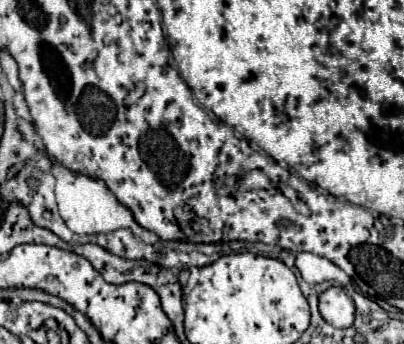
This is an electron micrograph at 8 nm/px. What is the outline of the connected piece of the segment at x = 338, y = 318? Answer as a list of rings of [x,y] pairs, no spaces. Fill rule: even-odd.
[[[330,287],[320,295],[320,313],[334,327],[350,327],[354,321],[354,303],[344,289]]]

